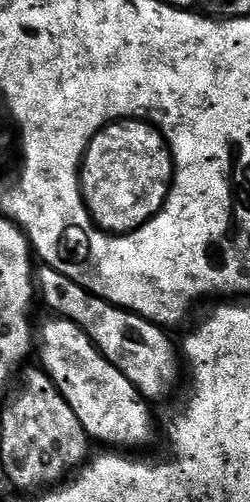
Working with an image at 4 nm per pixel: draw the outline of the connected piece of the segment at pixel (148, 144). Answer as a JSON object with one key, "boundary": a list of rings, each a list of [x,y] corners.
{"boundary":[[[123,118],[120,121],[110,122],[90,141],[82,159],[79,177],[82,197],[94,224],[115,235],[131,233],[146,221],[150,221],[162,209],[170,191],[170,184],[174,180],[174,158],[169,145],[153,125],[137,118]]]}

